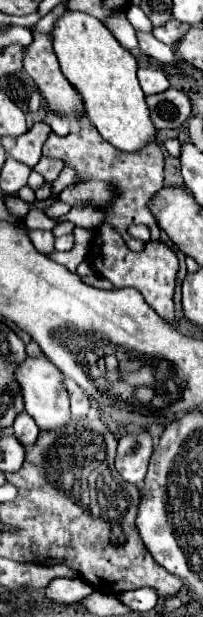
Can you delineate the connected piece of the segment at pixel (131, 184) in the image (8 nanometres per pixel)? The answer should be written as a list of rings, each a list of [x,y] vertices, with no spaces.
[[[83,116],[83,118],[79,118],[79,130],[75,130],[75,132],[69,132],[67,136],[57,136],[55,132],[51,132],[45,146],[43,146],[43,156],[63,160],[65,166],[69,166],[77,172],[77,182],[103,180],[103,182],[109,182],[115,186],[115,196],[105,206],[101,206],[99,210],[105,214],[103,222],[109,224],[115,232],[119,232],[131,250],[139,252],[145,248],[143,240],[129,236],[127,228],[131,224],[149,226],[151,240],[161,238],[161,230],[147,208],[149,196],[153,196],[159,188],[163,188],[163,164],[165,164],[165,160],[163,160],[163,152],[161,152],[157,142],[149,142],[143,150],[137,150],[137,152],[123,152],[123,150],[111,146],[109,142],[105,142],[99,136],[99,132],[95,130],[95,126]]]

